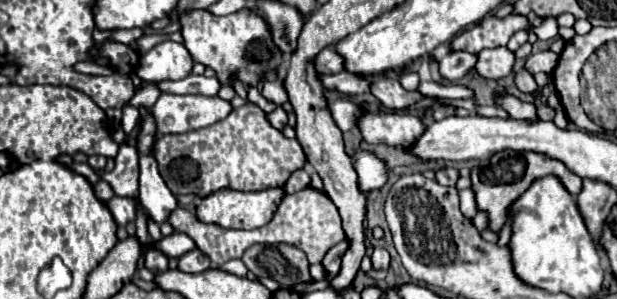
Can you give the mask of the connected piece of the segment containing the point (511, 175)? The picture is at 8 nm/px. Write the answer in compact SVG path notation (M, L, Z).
M500 151L494 153L488 161L488 167L474 167L470 173L472 179L472 191L476 195L476 205L478 211L484 211L488 215L488 229L500 231L500 227L508 221L508 207L514 199L518 199L528 185L544 175L556 175L564 183L564 187L572 193L578 195L582 189L582 177L574 175L562 161L550 159L548 155L538 155L532 151Z

